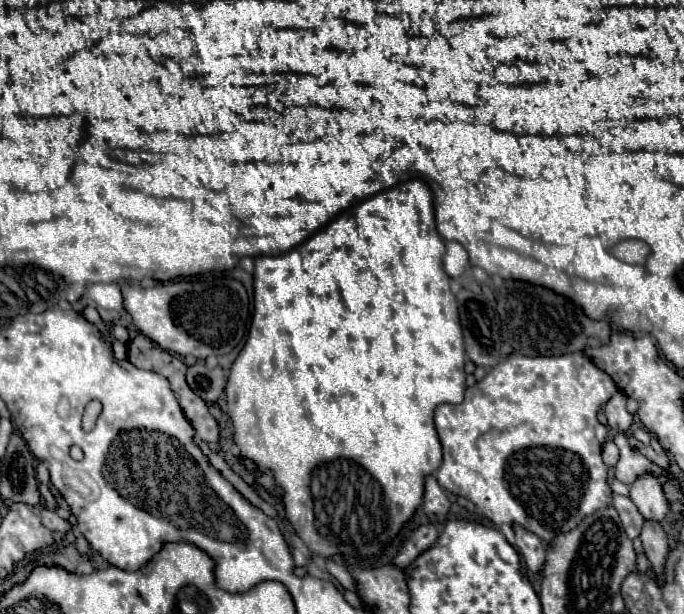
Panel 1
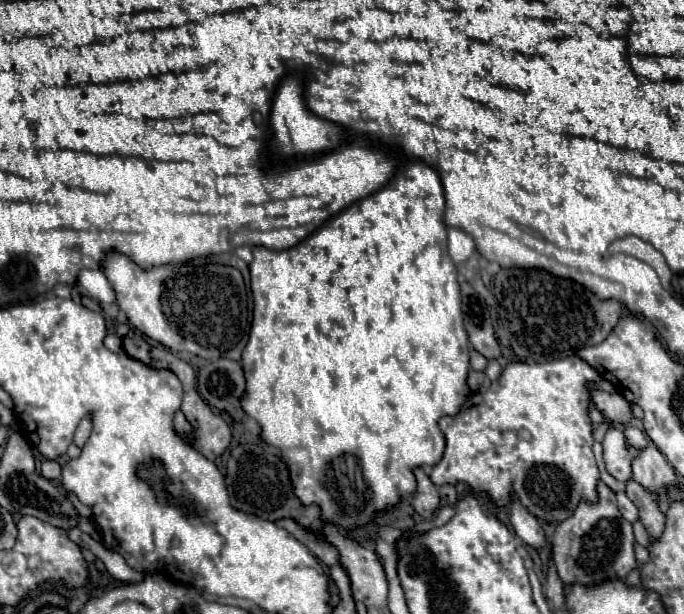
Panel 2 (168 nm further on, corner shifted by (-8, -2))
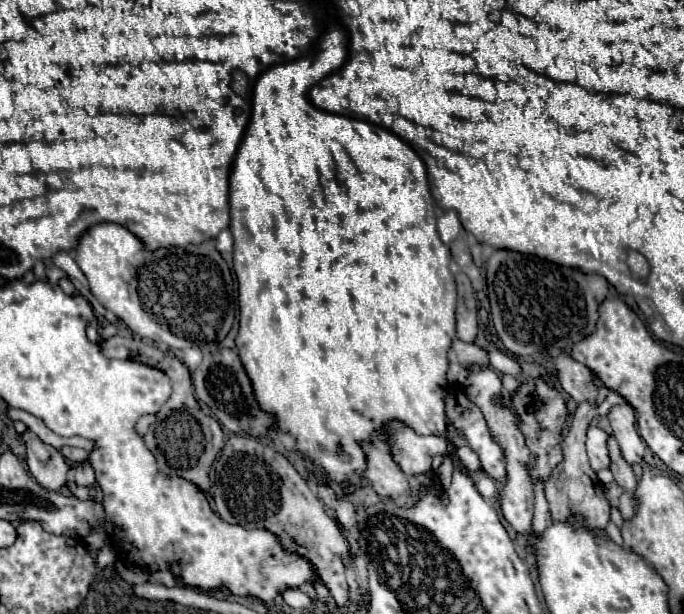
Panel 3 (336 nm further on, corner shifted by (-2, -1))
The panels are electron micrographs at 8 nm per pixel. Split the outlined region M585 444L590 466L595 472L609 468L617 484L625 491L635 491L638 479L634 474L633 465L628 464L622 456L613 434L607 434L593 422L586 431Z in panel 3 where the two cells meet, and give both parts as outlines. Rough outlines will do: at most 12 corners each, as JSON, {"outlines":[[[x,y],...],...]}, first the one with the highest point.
{"outlines":[[[596,422],[586,431],[586,453],[595,472],[610,466],[609,434]],[[613,434],[607,439],[609,470],[625,491],[635,491],[633,465],[622,456]]]}

